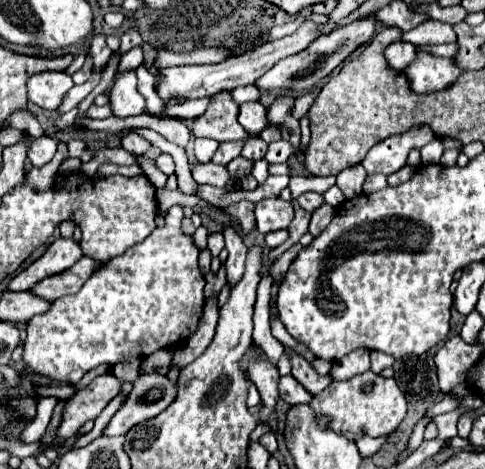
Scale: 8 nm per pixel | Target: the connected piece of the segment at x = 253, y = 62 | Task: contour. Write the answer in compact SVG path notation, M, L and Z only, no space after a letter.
M306 22L304 26L300 26L292 36L284 36L280 40L274 42L266 42L262 46L256 46L240 56L232 56L226 62L220 64L204 64L204 66L178 66L178 68L166 68L162 70L164 80L162 84L156 88L156 92L160 94L160 98L166 102L170 96L182 96L182 98L204 98L204 96L212 96L216 92L222 90L234 90L238 86L248 86L252 84L256 78L260 78L264 72L268 72L272 68L274 62L278 62L280 58L286 58L290 54L296 54L300 50L304 50L304 46L308 46L308 42L312 42L312 38L318 38L320 34L328 34L330 30L334 30L334 26L318 26L314 22Z

